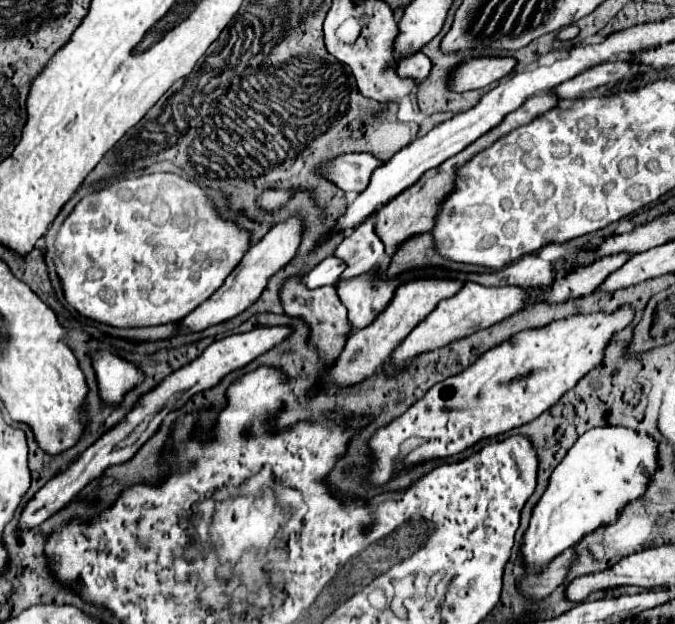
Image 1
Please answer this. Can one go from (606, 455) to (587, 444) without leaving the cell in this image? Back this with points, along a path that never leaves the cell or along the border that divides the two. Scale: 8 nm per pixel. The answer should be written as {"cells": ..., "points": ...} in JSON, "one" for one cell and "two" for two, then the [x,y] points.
{"cells":"one","points":[[597,451]]}

